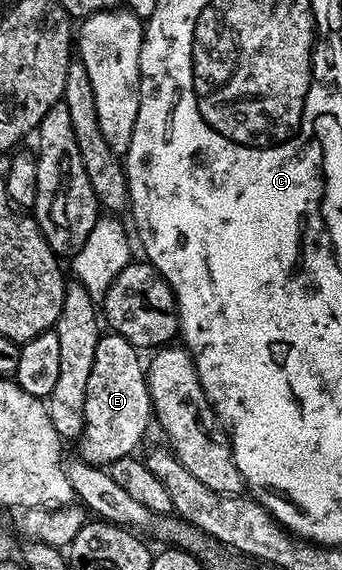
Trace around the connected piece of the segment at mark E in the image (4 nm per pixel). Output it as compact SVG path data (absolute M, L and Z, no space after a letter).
M108 332L100 337L98 340L98 352L94 352L94 368L90 368L90 381L86 384L86 408L84 409L84 433L79 439L80 454L78 454L79 461L89 462L91 466L99 466L101 468L111 467L113 462L118 461L120 458L126 458L137 453L136 450L140 446L140 441L144 438L144 433L148 430L148 425L153 425L154 411L152 408L152 397L148 391L148 375L146 373L145 363L140 362L141 351L137 347L132 346L122 336Z

